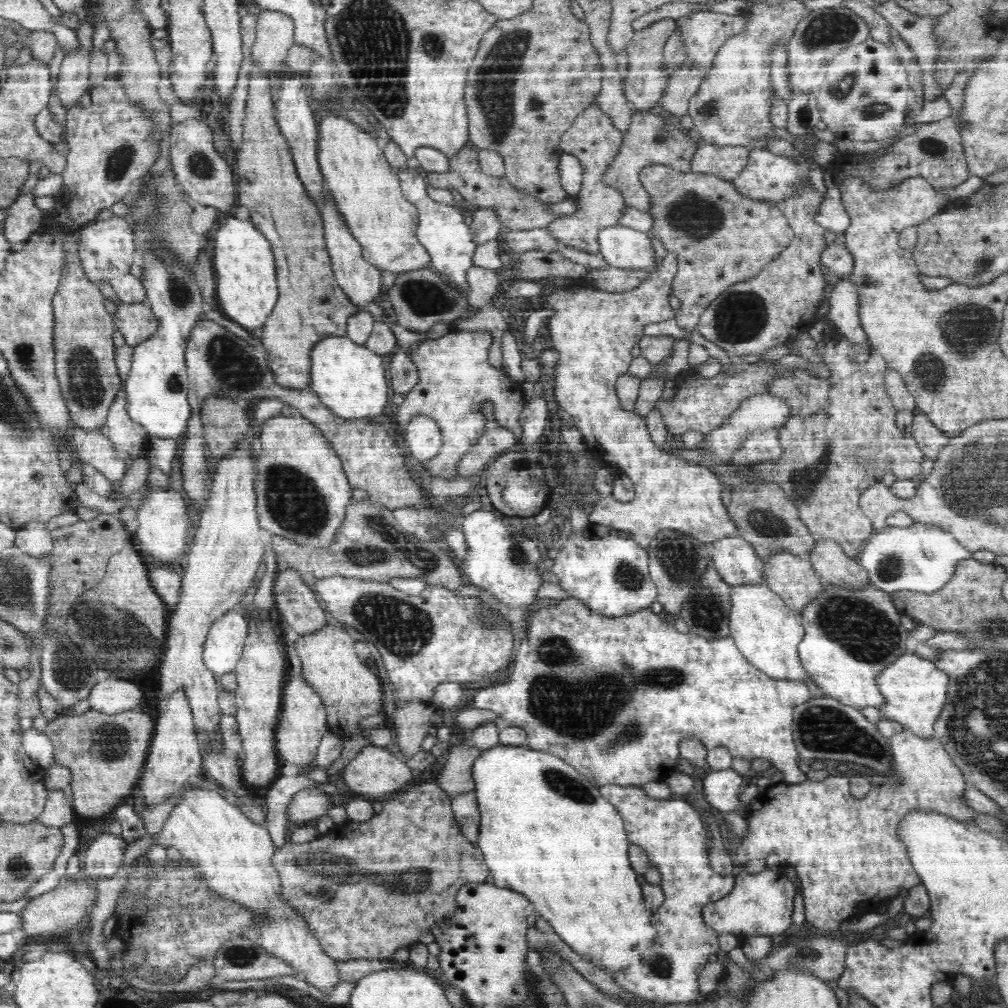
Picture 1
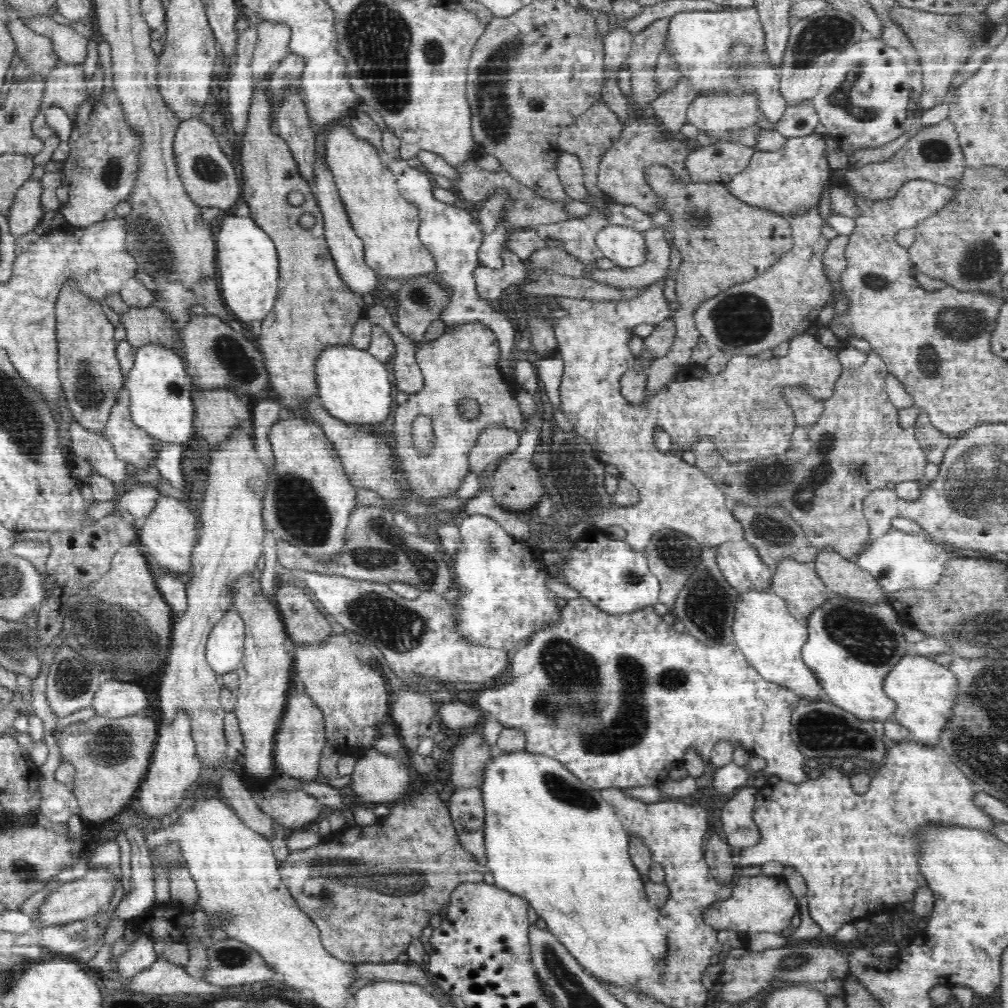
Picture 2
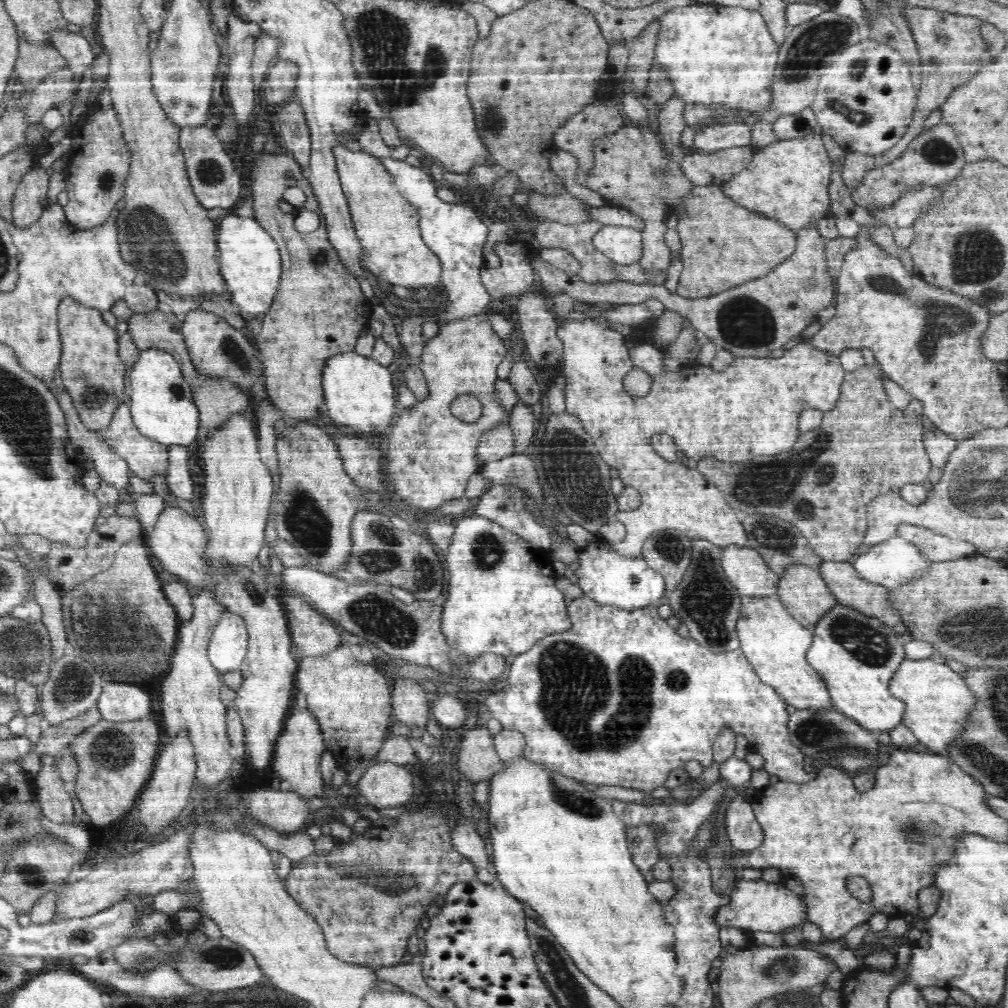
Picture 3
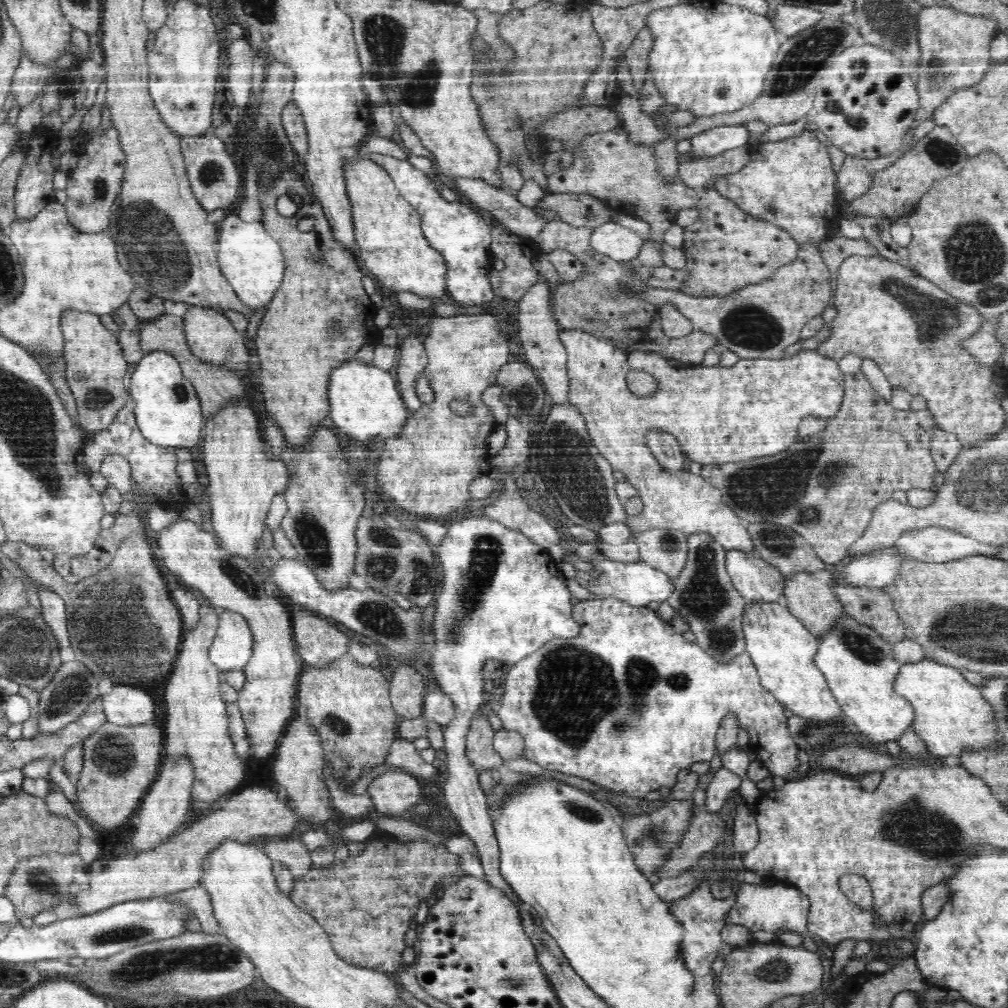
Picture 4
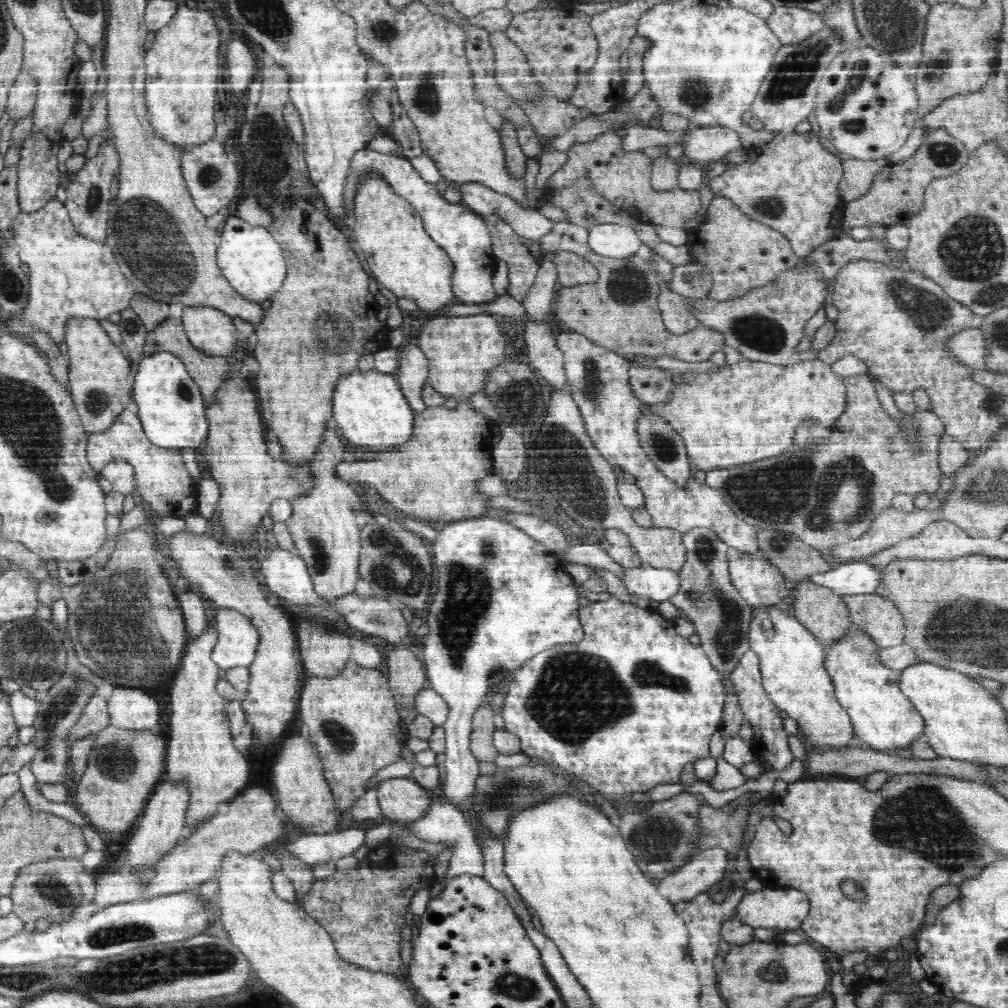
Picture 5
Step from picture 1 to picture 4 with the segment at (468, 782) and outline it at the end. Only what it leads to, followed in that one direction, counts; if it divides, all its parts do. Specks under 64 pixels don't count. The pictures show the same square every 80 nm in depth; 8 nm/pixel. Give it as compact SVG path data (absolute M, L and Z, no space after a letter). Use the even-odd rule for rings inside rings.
M485 709L473 716L469 732L466 735L465 751L478 774L484 770L505 771L505 761L493 747L495 732L490 727Z

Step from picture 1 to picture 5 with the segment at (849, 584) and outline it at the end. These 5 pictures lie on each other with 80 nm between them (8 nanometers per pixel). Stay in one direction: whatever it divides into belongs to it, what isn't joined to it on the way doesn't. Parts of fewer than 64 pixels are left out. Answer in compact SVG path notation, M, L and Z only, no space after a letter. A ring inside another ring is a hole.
M872 594L850 595L843 601L853 626L870 636L878 647L888 648L904 643L904 616L891 600Z

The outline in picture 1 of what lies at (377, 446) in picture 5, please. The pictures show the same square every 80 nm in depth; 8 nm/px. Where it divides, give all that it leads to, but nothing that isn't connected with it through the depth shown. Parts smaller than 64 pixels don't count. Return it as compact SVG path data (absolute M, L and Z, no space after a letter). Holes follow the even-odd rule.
M326 337L316 344L310 365L310 390L316 393L322 404L326 405L336 416L346 420L371 420L381 415L388 402L388 382L384 372L383 357L372 352L366 345L360 345L346 337Z

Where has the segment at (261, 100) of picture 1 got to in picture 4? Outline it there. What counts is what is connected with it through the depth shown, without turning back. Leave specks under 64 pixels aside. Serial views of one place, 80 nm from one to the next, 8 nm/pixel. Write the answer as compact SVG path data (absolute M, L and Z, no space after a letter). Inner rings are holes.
M284 172L284 176L274 184L269 193L258 193L258 200L262 207L262 224L268 234L280 244L285 257L285 277L282 280L278 294L268 306L257 329L256 343L257 356L260 356L260 376L264 386L264 404L272 412L278 426L284 430L286 440L294 450L306 448L310 444L310 432L316 432L316 422L326 418L328 414L328 384L330 376L336 368L346 362L353 362L360 352L364 342L377 341L379 330L373 329L377 317L376 309L369 295L364 291L362 278L365 275L357 253L352 253L338 239L333 237L332 227L325 217L322 205L313 195L305 178L298 173ZM291 190L298 196L298 212L291 217L280 215L276 209L276 200ZM300 215L312 215L316 221L316 228L309 234L300 232L296 228L296 221Z

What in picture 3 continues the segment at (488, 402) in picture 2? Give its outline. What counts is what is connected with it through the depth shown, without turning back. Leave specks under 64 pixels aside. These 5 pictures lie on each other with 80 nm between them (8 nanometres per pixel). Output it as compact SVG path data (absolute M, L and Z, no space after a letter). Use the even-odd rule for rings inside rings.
M485 315L468 316L468 318L451 319L450 322L439 322L440 328L437 336L427 340L419 362L427 385L428 394L425 399L418 401L414 406L405 408L396 418L392 431L389 433L390 450L388 450L388 462L386 462L386 470L390 484L394 486L396 494L404 500L408 500L412 507L422 510L434 510L440 508L440 504L444 504L446 500L462 499L468 479L472 474L480 473L480 468L476 462L476 451L478 443L483 432L496 428L500 424L510 424L511 414L506 411L506 407L500 403L498 395L496 395L496 370L498 364L502 362L508 347L496 331L490 326L488 318ZM460 394L474 394L482 406L484 412L480 416L480 420L476 420L474 424L462 422L458 418L454 418L451 412L452 402L460 396Z

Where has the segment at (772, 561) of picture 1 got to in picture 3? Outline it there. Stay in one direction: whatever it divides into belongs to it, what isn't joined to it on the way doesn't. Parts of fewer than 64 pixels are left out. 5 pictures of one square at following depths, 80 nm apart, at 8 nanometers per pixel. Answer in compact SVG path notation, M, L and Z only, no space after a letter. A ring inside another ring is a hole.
M790 566L786 573L780 575L776 595L784 603L789 614L802 626L814 628L838 604L834 593L821 577L819 567Z

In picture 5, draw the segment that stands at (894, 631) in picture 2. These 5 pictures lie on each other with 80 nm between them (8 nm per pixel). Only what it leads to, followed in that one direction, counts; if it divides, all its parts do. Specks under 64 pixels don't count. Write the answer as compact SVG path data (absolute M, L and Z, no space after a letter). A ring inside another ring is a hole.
M855 626L836 645L830 645L825 653L825 669L833 679L837 701L849 714L853 729L872 749L895 754L896 748L910 749L914 741L920 741L925 730L922 715L901 691L901 670L882 665L878 659L880 647L870 636Z

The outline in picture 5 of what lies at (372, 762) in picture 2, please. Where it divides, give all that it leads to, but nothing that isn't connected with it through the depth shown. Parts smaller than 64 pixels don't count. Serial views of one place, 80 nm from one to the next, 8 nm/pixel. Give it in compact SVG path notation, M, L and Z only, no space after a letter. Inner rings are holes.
M409 777L383 780L378 786L377 798L383 815L390 818L394 825L410 823L424 817L432 803L426 789Z

